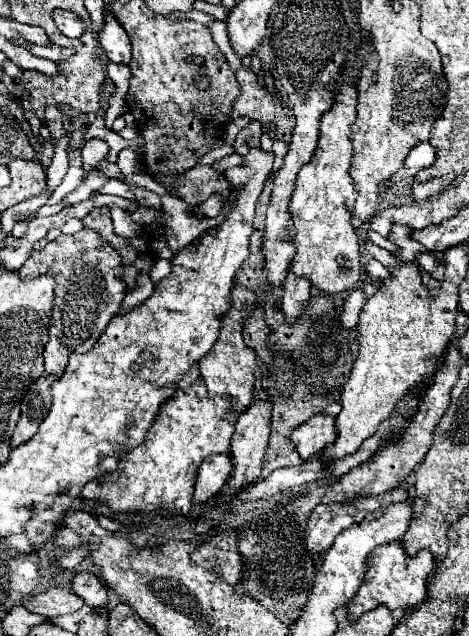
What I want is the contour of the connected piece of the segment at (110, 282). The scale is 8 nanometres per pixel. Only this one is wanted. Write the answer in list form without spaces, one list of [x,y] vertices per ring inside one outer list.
[[[84,228],[72,236],[60,236],[48,242],[42,250],[34,252],[26,264],[20,268],[22,280],[32,280],[42,274],[54,278],[54,310],[50,318],[50,340],[44,350],[44,370],[46,374],[62,374],[72,352],[88,352],[98,336],[104,332],[106,324],[126,296],[126,282],[122,280],[122,254],[106,244],[98,232]]]

